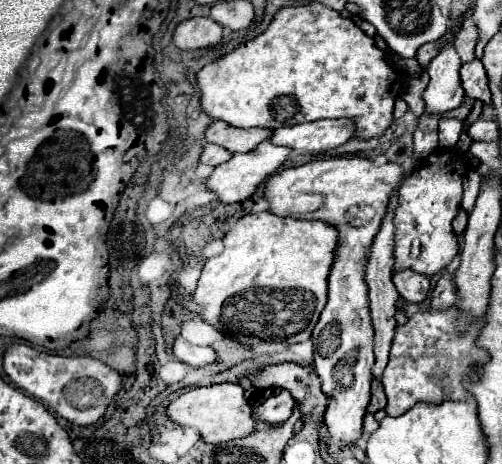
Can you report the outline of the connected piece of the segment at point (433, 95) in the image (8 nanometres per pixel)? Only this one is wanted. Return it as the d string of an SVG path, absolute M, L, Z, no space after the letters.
M450 21L448 37L440 45L438 55L428 65L430 83L424 91L426 113L440 115L444 111L456 109L464 101L464 89L458 75L462 61L454 47L454 39L458 37L458 33L460 33L460 27L454 27L454 21Z

